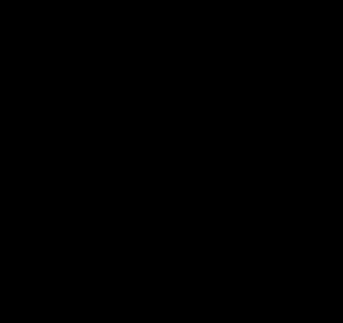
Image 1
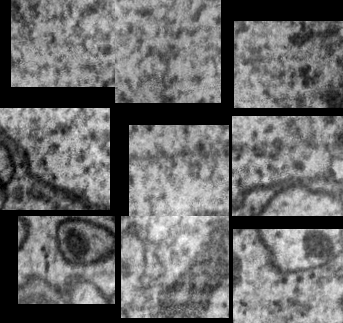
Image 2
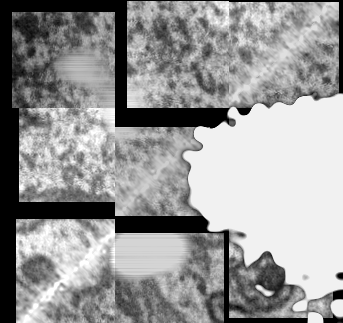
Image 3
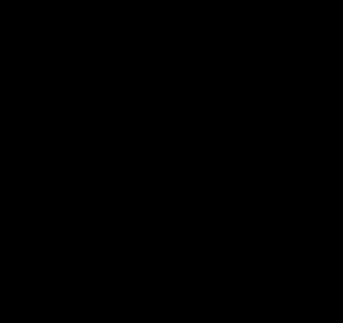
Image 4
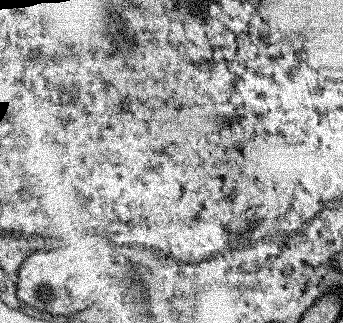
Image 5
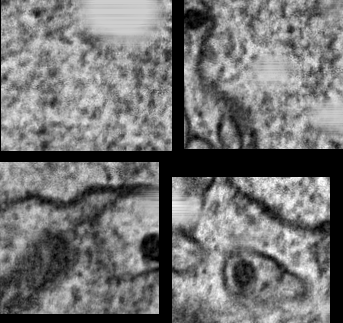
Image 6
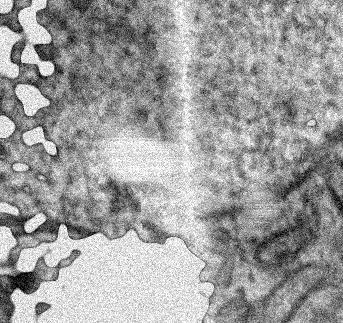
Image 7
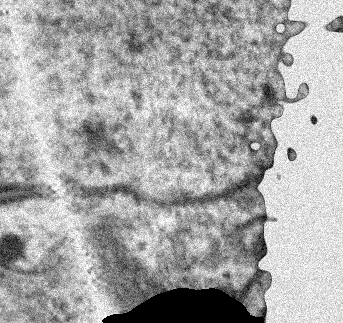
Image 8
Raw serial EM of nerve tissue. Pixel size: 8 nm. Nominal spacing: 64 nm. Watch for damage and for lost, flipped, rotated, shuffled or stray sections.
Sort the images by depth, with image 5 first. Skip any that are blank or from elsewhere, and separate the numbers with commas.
5, 7, 8, 2, 6, 3

